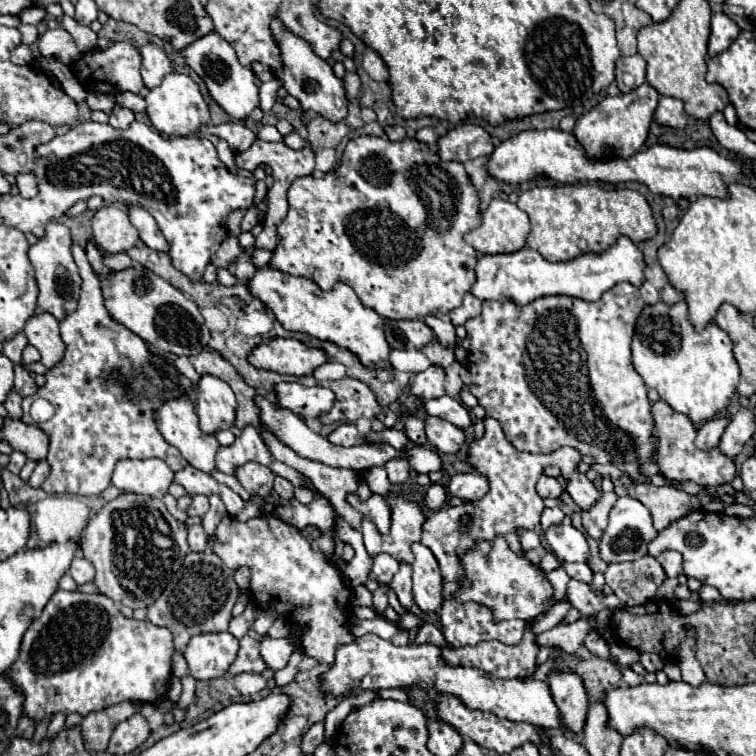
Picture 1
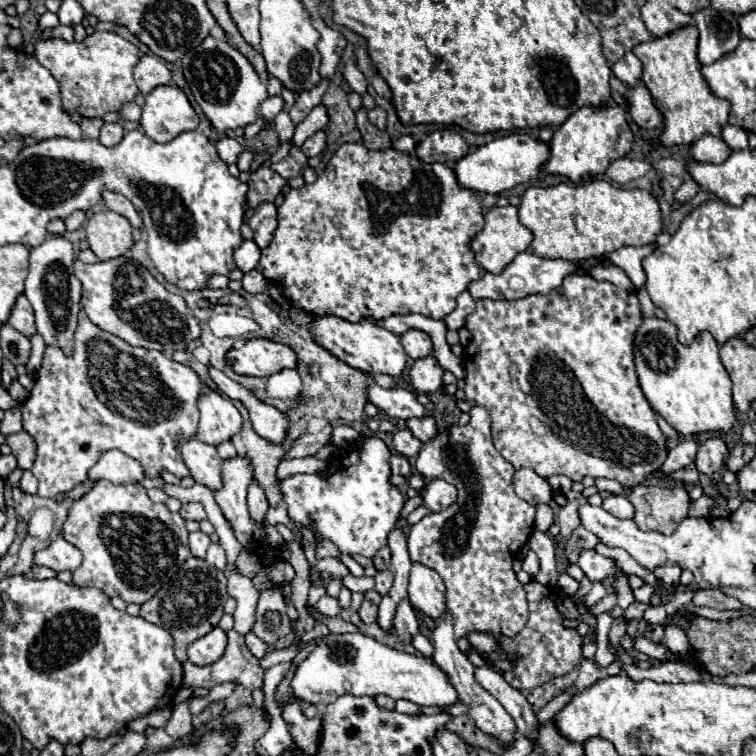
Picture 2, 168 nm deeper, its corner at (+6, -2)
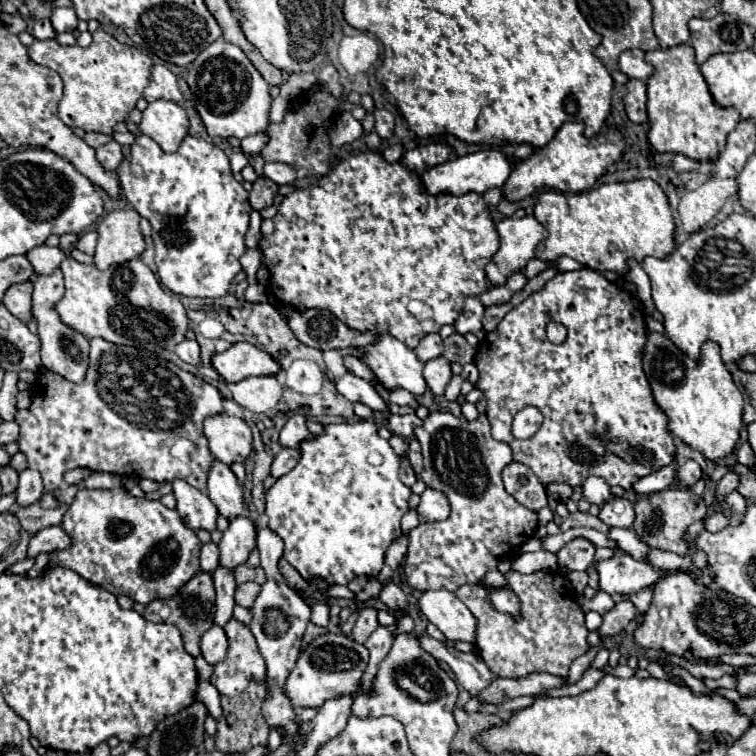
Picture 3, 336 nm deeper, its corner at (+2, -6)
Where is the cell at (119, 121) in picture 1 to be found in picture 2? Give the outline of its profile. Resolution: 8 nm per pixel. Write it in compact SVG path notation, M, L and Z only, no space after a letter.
M115 122L115 124L103 124L101 136L99 136L99 142L101 142L101 144L113 146L113 144L117 144L121 138L123 138L123 126L121 126L121 122Z

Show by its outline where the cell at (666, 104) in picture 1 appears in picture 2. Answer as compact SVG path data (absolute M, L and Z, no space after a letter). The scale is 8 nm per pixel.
M639 86L627 96L631 104L631 118L641 128L663 128L663 116L653 104L653 96L645 86Z

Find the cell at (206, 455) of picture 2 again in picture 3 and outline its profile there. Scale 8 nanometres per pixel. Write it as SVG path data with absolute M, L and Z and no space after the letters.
M213 460L211 472L207 476L207 496L217 506L219 514L227 520L247 514L247 504L239 480L231 472L231 468L227 464L221 464L219 460Z

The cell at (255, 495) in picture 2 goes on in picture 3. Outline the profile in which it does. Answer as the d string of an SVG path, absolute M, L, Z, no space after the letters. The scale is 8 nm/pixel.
M261 528L257 532L257 550L261 554L261 568L265 572L265 584L261 586L261 592L255 600L251 632L259 644L263 660L267 664L265 698L263 698L261 712L265 716L265 722L269 724L269 728L279 730L283 734L283 740L291 740L291 750L297 752L297 748L301 748L301 744L305 744L305 736L301 732L295 708L291 706L289 698L285 696L285 680L287 680L289 672L295 668L297 656L301 652L301 638L303 638L305 626L309 622L311 608L303 602L303 598L295 590L291 590L285 584L285 578L277 570L277 560L283 554L281 538L275 532L271 532L269 528Z

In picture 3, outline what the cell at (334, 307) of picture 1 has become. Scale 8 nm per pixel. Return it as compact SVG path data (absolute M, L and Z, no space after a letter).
M383 336L375 344L359 348L363 362L373 370L385 388L403 388L415 396L427 390L423 378L423 362L417 360L415 352L393 336Z

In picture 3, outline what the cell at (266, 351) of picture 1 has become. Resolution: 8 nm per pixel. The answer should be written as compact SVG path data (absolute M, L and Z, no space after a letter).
M237 342L223 354L215 354L211 366L229 384L241 382L249 376L271 376L279 370L279 364L267 352L249 342Z

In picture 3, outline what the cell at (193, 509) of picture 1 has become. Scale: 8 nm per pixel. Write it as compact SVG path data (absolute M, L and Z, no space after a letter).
M180 479L173 482L173 492L177 498L177 512L191 530L215 530L215 520L219 512L217 506L203 492Z

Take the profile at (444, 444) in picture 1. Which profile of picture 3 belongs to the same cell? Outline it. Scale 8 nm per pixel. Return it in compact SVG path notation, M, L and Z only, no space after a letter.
M409 412L405 416L389 416L389 430L395 434L395 436L401 436L401 438L413 438L413 428L421 424L421 420L417 418L415 412Z

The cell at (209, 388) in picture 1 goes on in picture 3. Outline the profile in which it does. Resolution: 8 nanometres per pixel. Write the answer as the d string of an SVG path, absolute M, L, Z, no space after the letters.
M217 414L205 420L205 436L209 440L211 454L223 464L231 466L235 462L245 462L251 452L251 428L235 416Z

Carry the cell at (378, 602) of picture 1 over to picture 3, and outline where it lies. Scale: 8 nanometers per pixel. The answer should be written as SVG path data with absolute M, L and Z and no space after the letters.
M363 608L359 612L359 618L351 630L351 640L357 640L359 644L365 644L365 640L369 638L369 634L379 626L377 622L377 610L375 608Z

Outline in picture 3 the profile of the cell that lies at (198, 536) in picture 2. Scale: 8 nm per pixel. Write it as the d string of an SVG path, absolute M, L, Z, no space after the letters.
M213 542L203 544L203 546L201 546L199 562L201 562L201 570L203 570L203 572L213 574L213 570L219 566L219 548L217 548Z

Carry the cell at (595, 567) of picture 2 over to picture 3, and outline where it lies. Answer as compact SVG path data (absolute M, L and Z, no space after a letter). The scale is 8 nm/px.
M615 554L613 558L599 562L595 568L599 572L601 590L607 594L629 596L643 588L655 588L663 580L659 570L623 554Z

